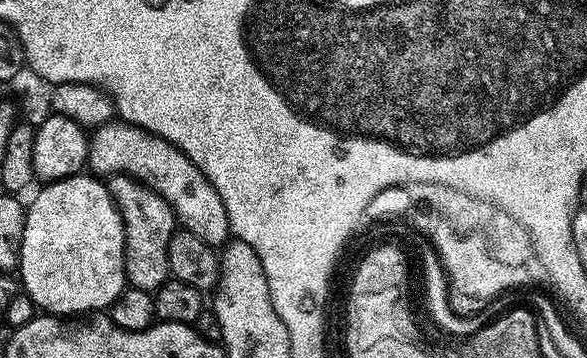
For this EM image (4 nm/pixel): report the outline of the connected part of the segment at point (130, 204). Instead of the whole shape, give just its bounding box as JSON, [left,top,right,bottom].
[105,174,176,290]

